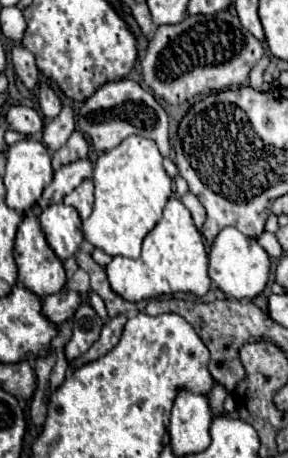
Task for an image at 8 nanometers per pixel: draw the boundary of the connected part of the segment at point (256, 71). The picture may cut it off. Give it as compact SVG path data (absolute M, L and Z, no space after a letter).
M264 56L250 70L249 85L255 90L261 90L263 84L263 72L269 65L269 58Z

